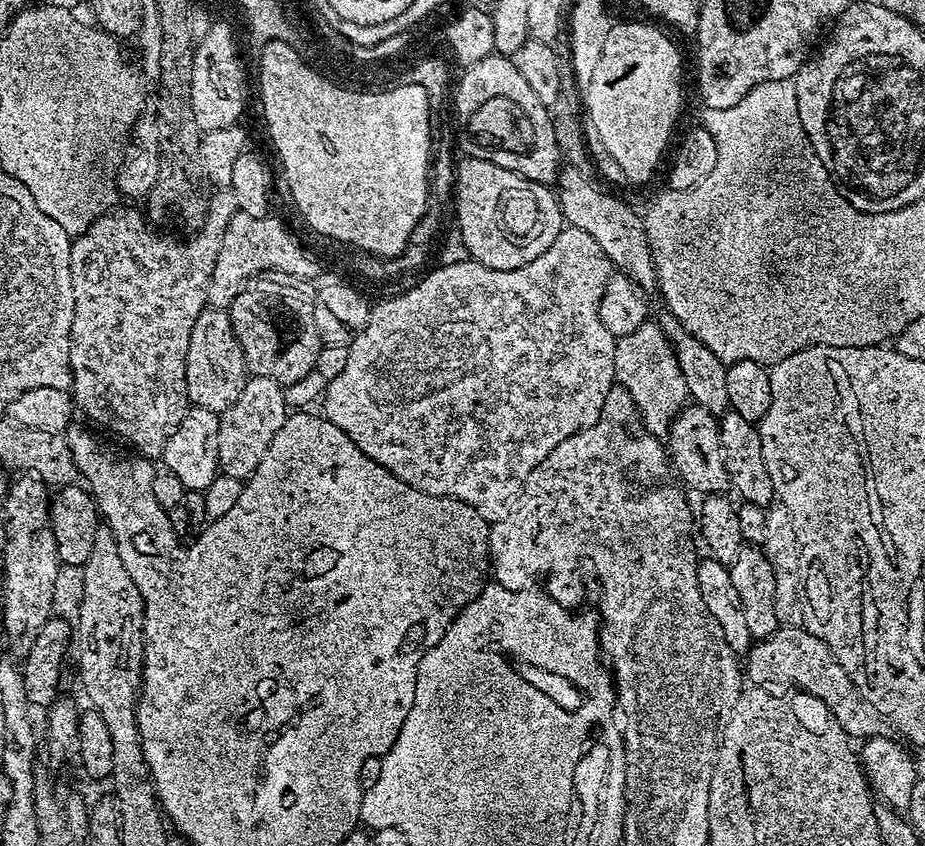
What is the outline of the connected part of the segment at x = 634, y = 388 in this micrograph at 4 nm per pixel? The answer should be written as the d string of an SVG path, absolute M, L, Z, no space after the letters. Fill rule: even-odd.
M645 322L638 330L619 337L614 354L617 381L632 396L636 411L642 421L643 431L657 438L667 437L672 421L680 415L681 408L690 397L686 378L676 361L676 350L655 323Z

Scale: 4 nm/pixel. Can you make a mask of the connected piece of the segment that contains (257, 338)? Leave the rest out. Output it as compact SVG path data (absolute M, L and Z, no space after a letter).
M252 279L236 295L230 309L234 334L242 346L244 365L248 367L249 373L252 376L270 378L281 386L287 386L298 382L298 378L306 378L306 374L315 372L318 350L322 343L318 334L318 326L314 326L314 322L310 322L310 318L302 312L300 332L298 332L296 340L292 342L292 346L288 348L288 356L284 360L282 354L278 354L278 338L276 338L276 332L270 326L270 318L268 318L268 312L264 308L264 302L260 302L260 298L256 298L256 294L252 294L254 288L250 286L254 286Z

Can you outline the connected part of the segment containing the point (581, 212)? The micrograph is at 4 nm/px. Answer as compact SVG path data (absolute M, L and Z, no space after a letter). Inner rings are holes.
M561 167L558 177L558 199L560 211L571 227L586 230L602 250L606 250L606 258L623 275L629 276L647 294L657 291L656 263L650 250L650 242L646 234L643 215L635 212L624 200L603 192L592 180L587 180L576 168Z

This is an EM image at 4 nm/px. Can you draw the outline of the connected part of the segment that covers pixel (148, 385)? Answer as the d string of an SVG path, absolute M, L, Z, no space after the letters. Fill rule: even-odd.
M221 188L211 193L208 206L212 210L212 216L208 216L208 228L200 232L200 240L192 240L192 244L176 244L173 240L159 239L155 227L144 221L144 216L136 208L113 207L111 210L99 216L79 236L75 237L70 250L70 274L74 286L74 322L70 326L70 366L72 367L71 393L74 397L74 404L80 408L92 420L97 420L104 428L117 432L128 444L133 444L135 451L141 456L149 458L163 457L164 447L174 434L178 422L189 410L188 391L186 390L186 350L190 350L190 330L194 330L194 322L198 322L198 314L209 307L208 287L212 281L212 274L216 259L222 246L222 238L226 234L226 226L230 218L236 215L236 199L231 188Z

